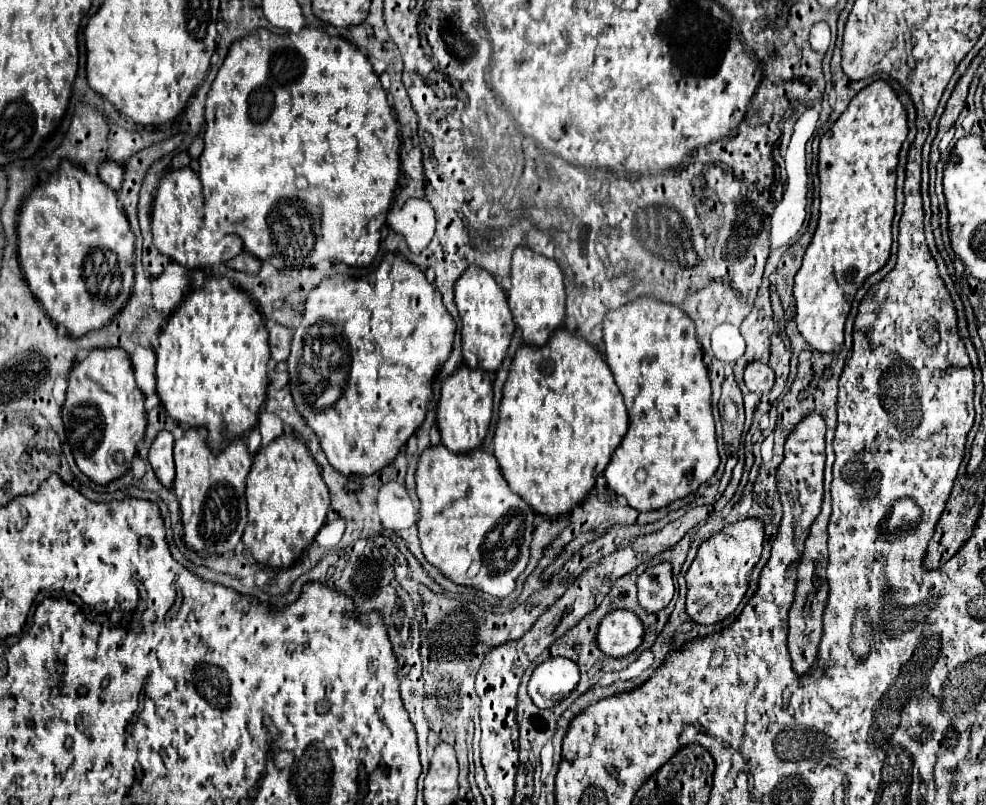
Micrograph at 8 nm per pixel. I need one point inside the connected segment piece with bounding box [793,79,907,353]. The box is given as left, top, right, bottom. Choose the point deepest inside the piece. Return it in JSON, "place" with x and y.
{"place":[858,156]}

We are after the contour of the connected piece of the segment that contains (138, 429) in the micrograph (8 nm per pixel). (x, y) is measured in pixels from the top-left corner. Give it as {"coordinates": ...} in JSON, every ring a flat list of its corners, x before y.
{"coordinates":[[93,349,71,369,63,421,75,463,91,481,109,485,129,471,137,443,145,435,147,415,131,359,123,349]]}

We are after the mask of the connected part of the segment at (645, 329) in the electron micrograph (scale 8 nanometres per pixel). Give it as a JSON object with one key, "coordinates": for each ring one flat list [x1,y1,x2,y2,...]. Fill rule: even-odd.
{"coordinates":[[637,297,635,301,619,307,619,309,613,309,605,315,605,321,603,321,603,343,605,343,605,361,607,365,611,367,613,375,615,375,615,381,625,397,625,405,627,405,627,411,629,411,629,431,625,435,625,439,621,441,621,445,617,447,617,451,613,453,613,459,609,463,609,467,605,469,605,479,607,479,607,485,627,501,629,507,637,509,637,511,655,511,655,509,661,509,661,507,667,507,669,503,677,501,677,499,683,499,685,495,693,493,699,485,703,485,705,481,709,481,717,467,719,467,719,451,717,451,717,439,715,439,715,421,713,421,713,411,711,411,711,383,709,383,709,371,703,363,703,351,699,347,699,341,697,341,697,335,695,335,695,325,693,321,675,305,669,305,669,303,661,303,657,301,655,297],[639,469,645,469,647,471,647,479,645,483,639,483,635,473]]}

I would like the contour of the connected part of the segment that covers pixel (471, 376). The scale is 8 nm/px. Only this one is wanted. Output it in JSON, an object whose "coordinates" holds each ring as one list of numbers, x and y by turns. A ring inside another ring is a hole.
{"coordinates":[[461,365,441,387,441,399,437,407,437,425,441,433,441,443,453,453,465,453,477,449,487,431,493,417,493,377,485,371,471,369]]}

